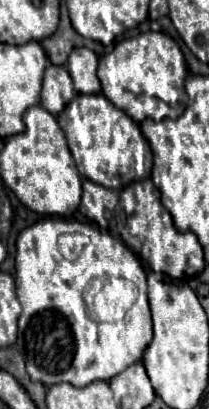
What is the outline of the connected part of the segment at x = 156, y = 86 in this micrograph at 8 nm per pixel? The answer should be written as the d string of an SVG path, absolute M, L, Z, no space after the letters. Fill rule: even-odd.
M145 32L129 40L121 40L115 46L115 74L103 78L103 94L117 104L123 112L129 112L133 120L145 118L163 120L177 118L185 110L185 76L183 76L183 52L177 42L165 32Z

